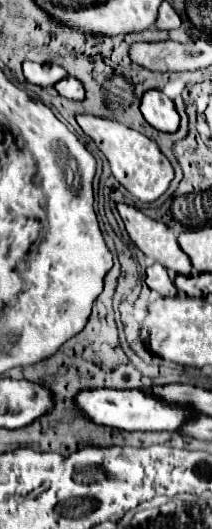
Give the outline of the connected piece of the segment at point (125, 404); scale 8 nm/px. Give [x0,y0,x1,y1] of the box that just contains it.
[75,389,193,431]

